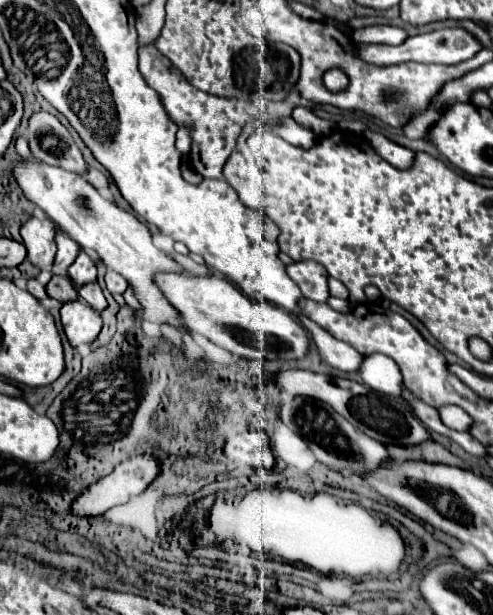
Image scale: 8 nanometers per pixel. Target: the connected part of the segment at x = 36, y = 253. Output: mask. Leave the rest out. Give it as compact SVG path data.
M30 218L22 230L22 240L28 250L28 260L38 268L52 272L54 258L56 258L56 242L54 242L54 228L50 220Z

